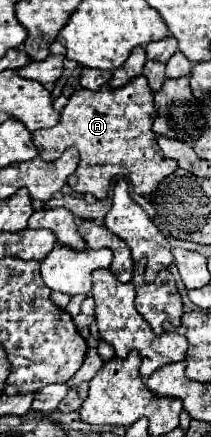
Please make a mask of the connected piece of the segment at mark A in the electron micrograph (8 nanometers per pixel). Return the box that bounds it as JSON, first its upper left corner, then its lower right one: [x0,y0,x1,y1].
[33,76,177,200]

